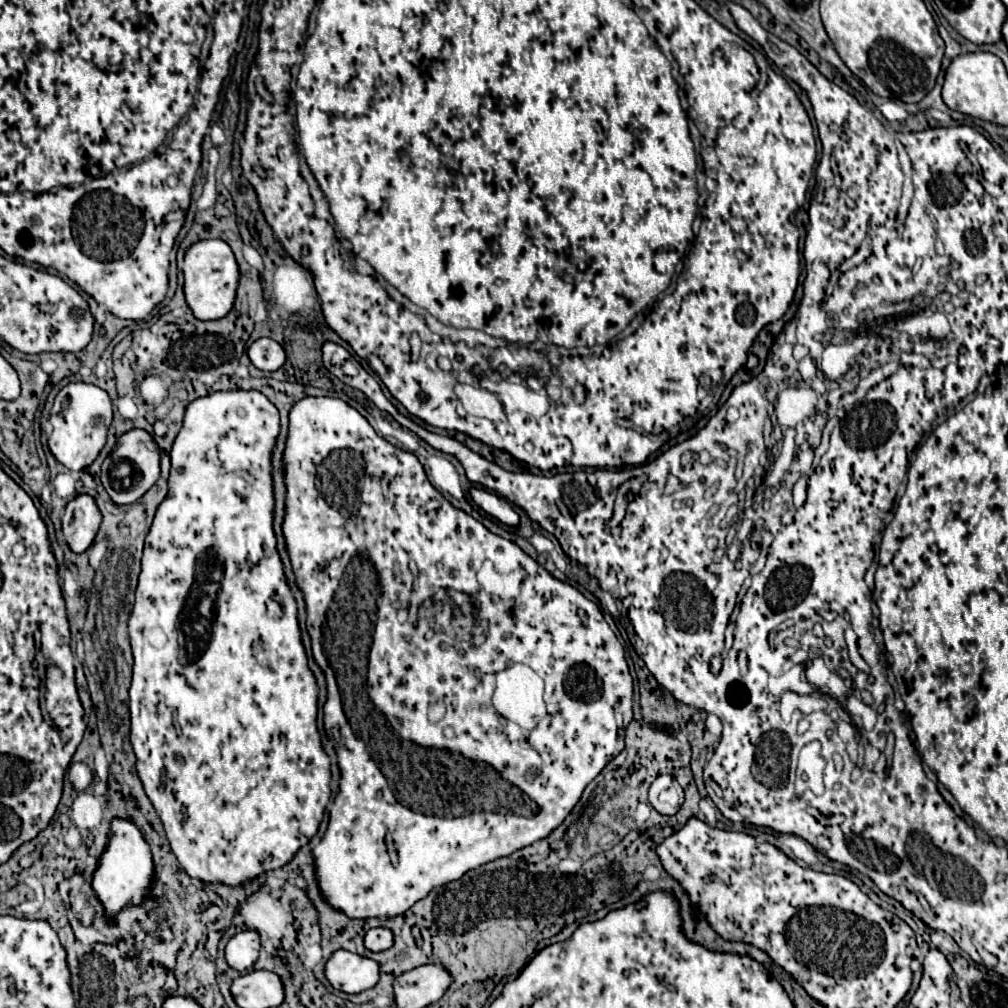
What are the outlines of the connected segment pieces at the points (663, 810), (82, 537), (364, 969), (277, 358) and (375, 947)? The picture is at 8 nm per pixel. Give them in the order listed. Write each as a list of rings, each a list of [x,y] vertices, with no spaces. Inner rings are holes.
[[[659,776],[649,790],[651,806],[665,816],[671,816],[683,804],[683,788],[677,784],[673,776]]]
[[[87,494],[75,496],[63,514],[63,536],[69,548],[77,554],[85,552],[99,530],[101,512],[95,506],[95,500]]]
[[[337,950],[325,964],[329,984],[345,994],[357,994],[377,984],[377,964],[353,952]]]
[[[259,338],[247,348],[247,356],[253,362],[255,368],[273,372],[283,366],[285,362],[285,350],[271,338]]]
[[[371,928],[365,934],[365,948],[371,952],[383,952],[393,946],[393,934],[387,928]]]

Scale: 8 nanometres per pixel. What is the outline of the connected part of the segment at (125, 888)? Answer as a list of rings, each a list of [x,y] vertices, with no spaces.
[[[127,820],[111,822],[111,836],[105,854],[101,856],[101,864],[93,874],[93,888],[103,902],[109,916],[115,916],[127,904],[139,904],[153,874],[153,860],[147,842],[143,840],[139,828]]]

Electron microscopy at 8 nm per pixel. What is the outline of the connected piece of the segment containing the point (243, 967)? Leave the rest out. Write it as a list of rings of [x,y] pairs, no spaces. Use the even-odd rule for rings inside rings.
[[[245,930],[235,934],[225,946],[225,960],[237,972],[247,972],[259,958],[259,934]]]

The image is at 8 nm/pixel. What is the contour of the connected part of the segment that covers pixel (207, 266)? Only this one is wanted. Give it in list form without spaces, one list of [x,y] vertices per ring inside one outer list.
[[[199,240],[187,252],[183,260],[185,276],[185,300],[197,320],[219,320],[231,308],[239,282],[239,268],[231,248],[223,240]]]

